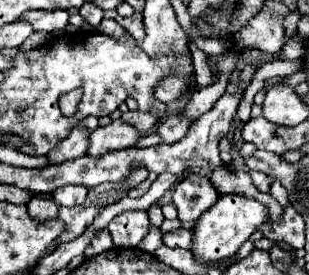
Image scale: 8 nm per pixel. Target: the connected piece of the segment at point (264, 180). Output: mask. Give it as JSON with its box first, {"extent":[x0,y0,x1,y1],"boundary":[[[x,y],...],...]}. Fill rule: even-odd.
{"extent":[249,171,273,193],"boundary":[[[249,171],[249,175],[251,175],[251,179],[253,179],[253,185],[255,185],[259,191],[269,193],[271,183],[273,183],[273,179],[271,179],[269,175],[265,175],[265,173],[261,173],[261,171]]]}

